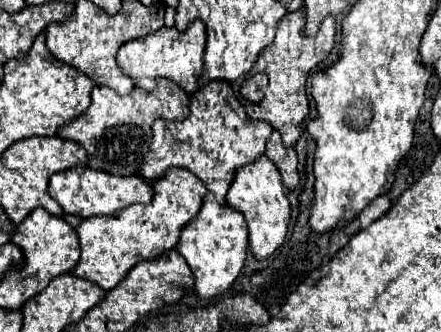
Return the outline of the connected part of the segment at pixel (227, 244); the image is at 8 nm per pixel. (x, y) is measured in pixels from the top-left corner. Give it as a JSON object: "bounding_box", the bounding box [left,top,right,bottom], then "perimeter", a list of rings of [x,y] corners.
{"bounding_box":[175,193,249,299],"perimeter":[[[207,193],[201,211],[197,213],[197,219],[185,225],[185,229],[181,231],[181,239],[175,251],[181,253],[181,257],[189,263],[189,269],[193,271],[195,279],[193,291],[199,297],[209,299],[225,293],[231,287],[231,283],[237,279],[247,257],[247,245],[249,245],[247,225],[241,213],[227,205],[219,205],[213,193]]]}

